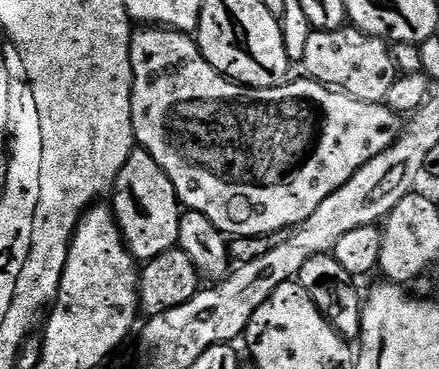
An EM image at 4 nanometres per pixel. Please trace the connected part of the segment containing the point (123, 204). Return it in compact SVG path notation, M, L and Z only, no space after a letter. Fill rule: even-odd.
M138 146L132 148L125 166L121 166L113 189L113 211L123 243L136 261L148 262L178 245L178 224L181 215L179 196L171 179L157 166L151 155Z

